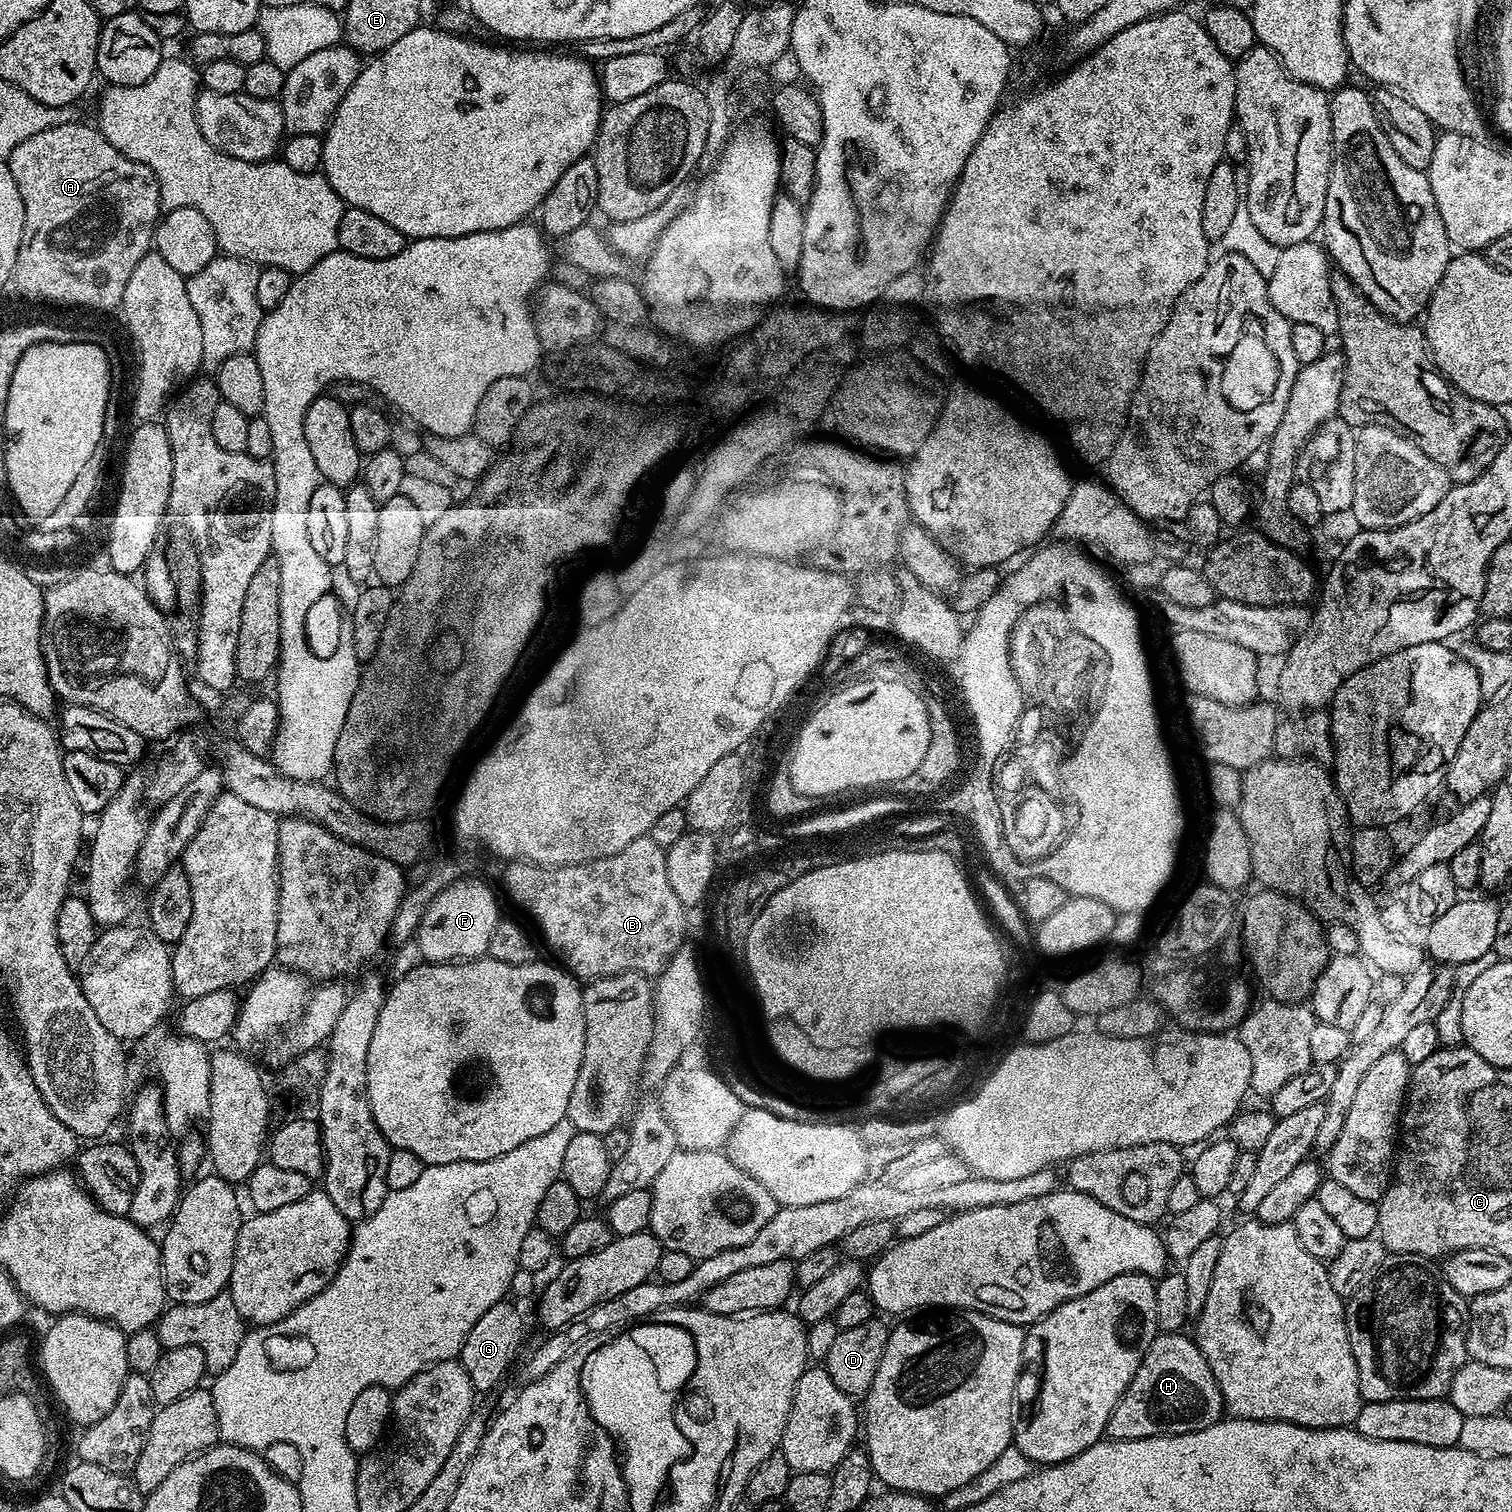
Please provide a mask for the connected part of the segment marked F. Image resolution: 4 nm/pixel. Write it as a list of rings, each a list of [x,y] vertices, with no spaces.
[[[455,880],[434,900],[420,923],[415,939],[430,964],[450,964],[461,960],[479,960],[487,953],[490,940],[502,919],[496,892],[484,880]]]

